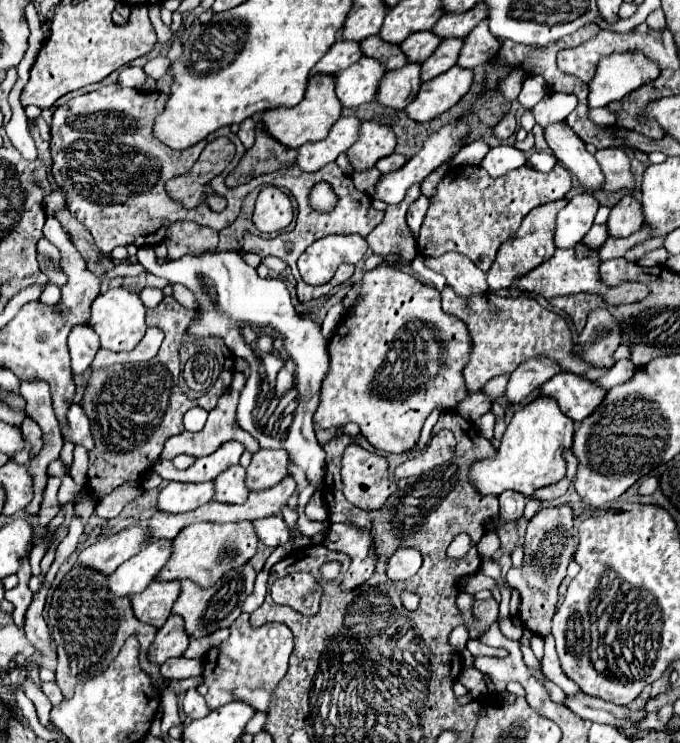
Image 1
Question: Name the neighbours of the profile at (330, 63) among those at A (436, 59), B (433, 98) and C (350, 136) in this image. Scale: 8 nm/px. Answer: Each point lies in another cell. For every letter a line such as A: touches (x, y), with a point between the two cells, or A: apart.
A: apart
B: apart
C: apart

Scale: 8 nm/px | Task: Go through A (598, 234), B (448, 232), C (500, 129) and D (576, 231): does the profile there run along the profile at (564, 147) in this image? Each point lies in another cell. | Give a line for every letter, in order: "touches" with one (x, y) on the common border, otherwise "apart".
A: apart
B: touches (564, 166)
C: apart
D: touches (590, 192)

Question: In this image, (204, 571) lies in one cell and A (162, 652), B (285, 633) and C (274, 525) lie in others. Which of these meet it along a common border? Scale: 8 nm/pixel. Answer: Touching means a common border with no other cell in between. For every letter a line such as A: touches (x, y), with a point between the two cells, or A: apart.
A: apart
B: apart
C: touches (255, 531)

